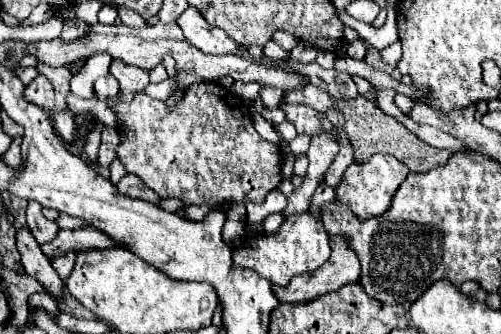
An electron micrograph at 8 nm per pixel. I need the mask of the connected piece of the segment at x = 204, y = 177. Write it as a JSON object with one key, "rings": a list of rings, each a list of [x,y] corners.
{"rings":[[[192,83],[184,97],[176,105],[166,105],[162,101],[150,99],[144,91],[134,93],[132,101],[122,101],[120,91],[114,97],[106,97],[106,107],[116,115],[120,145],[116,147],[116,157],[122,161],[128,173],[138,175],[152,191],[162,199],[182,199],[186,205],[208,205],[224,207],[234,203],[264,203],[266,195],[274,191],[282,177],[282,155],[280,147],[264,141],[250,119],[248,109],[242,99],[230,95],[218,83]]]}

